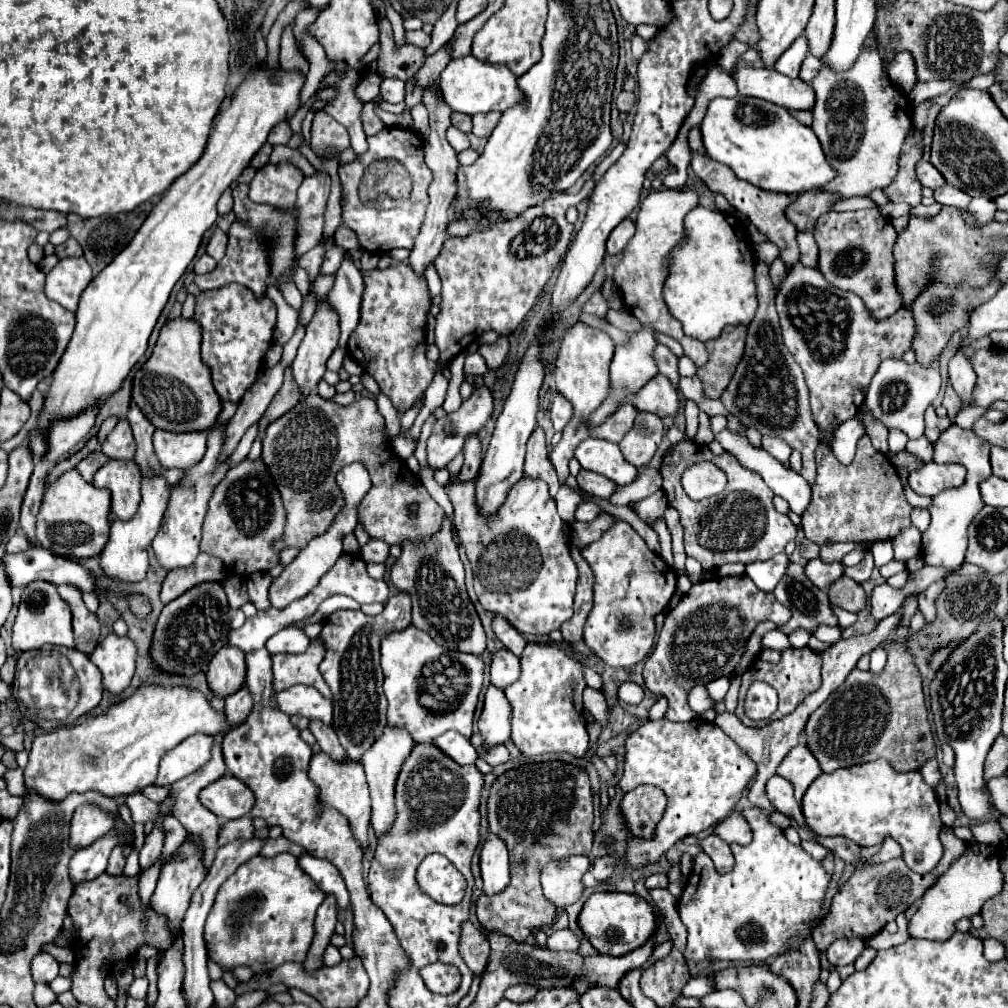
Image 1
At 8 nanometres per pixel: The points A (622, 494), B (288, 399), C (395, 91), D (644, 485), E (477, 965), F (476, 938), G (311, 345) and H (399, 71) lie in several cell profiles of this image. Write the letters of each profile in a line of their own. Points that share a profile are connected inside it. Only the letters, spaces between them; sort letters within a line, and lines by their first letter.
A D
B
C
E F
G
H

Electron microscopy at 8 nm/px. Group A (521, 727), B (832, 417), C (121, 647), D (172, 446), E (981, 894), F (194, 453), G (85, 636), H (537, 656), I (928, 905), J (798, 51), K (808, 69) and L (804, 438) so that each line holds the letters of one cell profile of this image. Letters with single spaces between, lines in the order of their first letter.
A H
B
C
D F
E I
G
J
K
L

